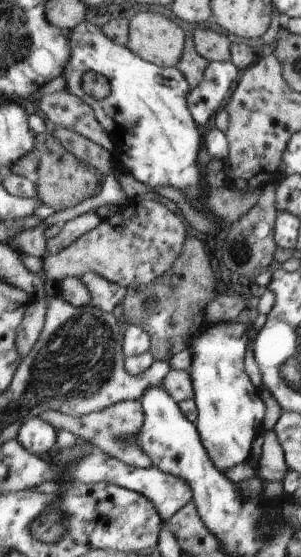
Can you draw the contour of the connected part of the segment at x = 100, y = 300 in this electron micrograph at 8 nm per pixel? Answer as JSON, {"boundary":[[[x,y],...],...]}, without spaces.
{"boundary":[[[97,273],[84,274],[80,279],[92,294],[92,305],[110,313],[126,293],[126,287],[109,282],[108,278]]]}

